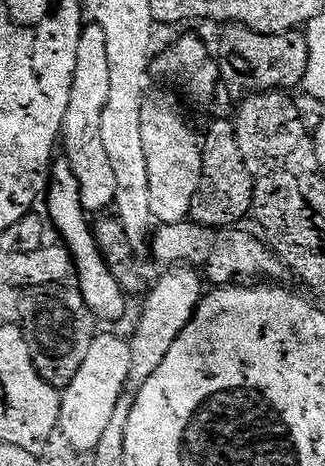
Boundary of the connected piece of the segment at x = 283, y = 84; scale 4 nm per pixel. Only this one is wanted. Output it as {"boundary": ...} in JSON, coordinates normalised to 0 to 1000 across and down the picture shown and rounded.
{"boundary":[[[695,56],[680,62],[665,109],[671,161],[689,189],[729,210],[797,206],[803,197],[852,197],[917,189],[948,150],[948,90],[926,67],[858,77],[788,73],[760,60]]]}

